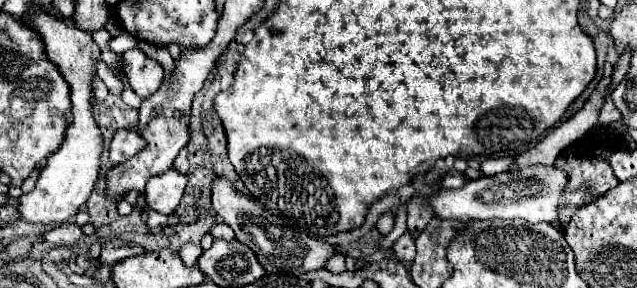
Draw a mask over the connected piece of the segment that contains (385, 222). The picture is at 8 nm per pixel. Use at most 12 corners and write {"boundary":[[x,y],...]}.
{"boundary":[[393,212],[381,214],[377,230],[389,234],[395,224]]}

